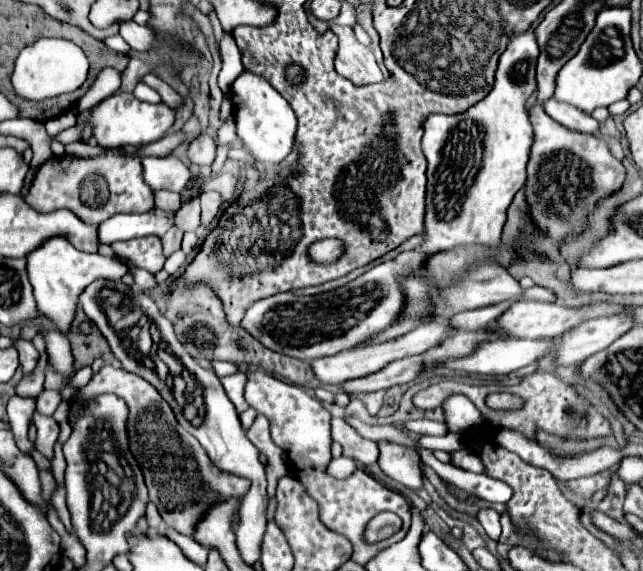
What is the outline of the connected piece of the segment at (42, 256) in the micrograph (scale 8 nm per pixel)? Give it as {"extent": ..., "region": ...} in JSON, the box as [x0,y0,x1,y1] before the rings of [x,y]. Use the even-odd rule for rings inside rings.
{"extent":[27,235,127,331],"region":[[[57,235],[49,237],[27,255],[27,273],[39,311],[43,311],[51,321],[55,321],[61,331],[67,331],[69,323],[73,321],[79,293],[97,277],[107,277],[111,281],[121,279],[127,273],[127,265],[119,259],[109,259],[99,253],[83,253],[75,249],[65,237]]]}

